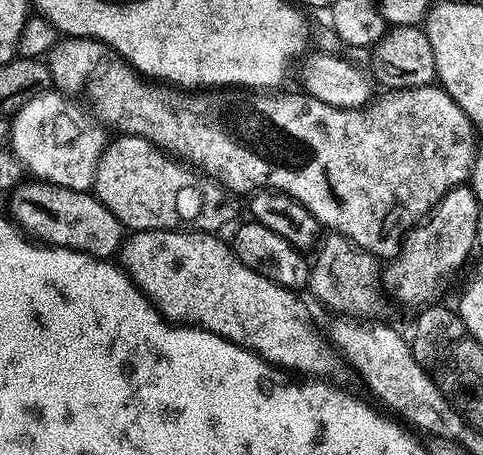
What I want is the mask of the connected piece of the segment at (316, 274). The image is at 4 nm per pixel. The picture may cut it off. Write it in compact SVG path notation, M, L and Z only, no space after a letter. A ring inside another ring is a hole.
M331 231L322 238L318 246L319 254L311 265L311 280L309 290L323 305L328 305L339 315L351 315L354 309L367 305L371 301L371 287L377 281L377 258L374 253L368 253L354 245L350 239L340 233ZM323 245L323 246L322 246ZM320 248L320 249L319 249Z

